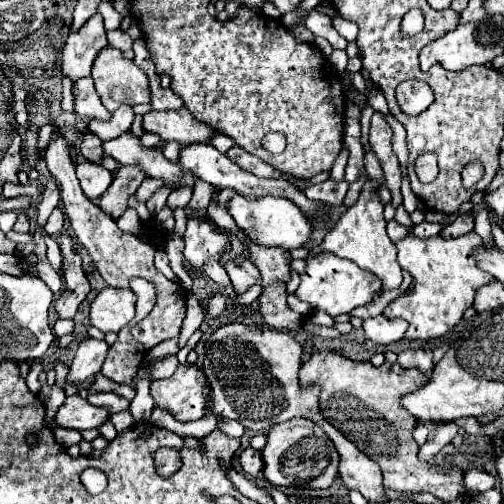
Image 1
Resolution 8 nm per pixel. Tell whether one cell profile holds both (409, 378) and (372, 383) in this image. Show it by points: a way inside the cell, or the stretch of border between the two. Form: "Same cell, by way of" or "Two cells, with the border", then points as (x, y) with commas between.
Same cell, by way of (391, 391)

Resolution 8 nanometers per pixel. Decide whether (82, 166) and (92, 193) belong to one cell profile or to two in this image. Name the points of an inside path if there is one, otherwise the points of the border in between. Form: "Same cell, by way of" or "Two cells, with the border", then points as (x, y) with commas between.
Same cell, by way of (95, 181)

